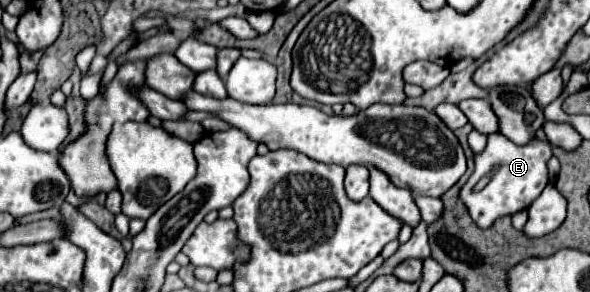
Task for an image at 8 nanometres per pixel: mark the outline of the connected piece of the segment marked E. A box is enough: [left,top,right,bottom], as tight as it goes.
[459,132,553,228]

